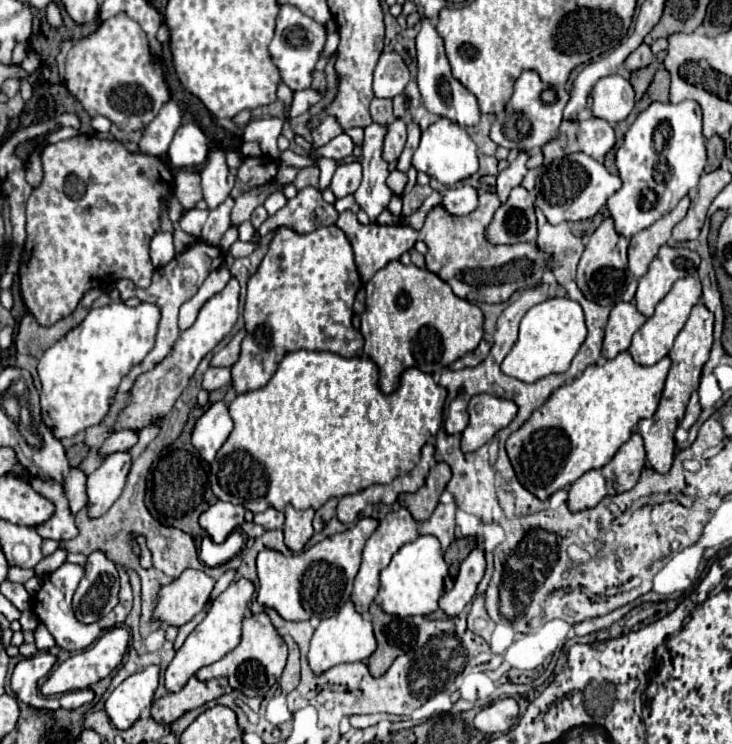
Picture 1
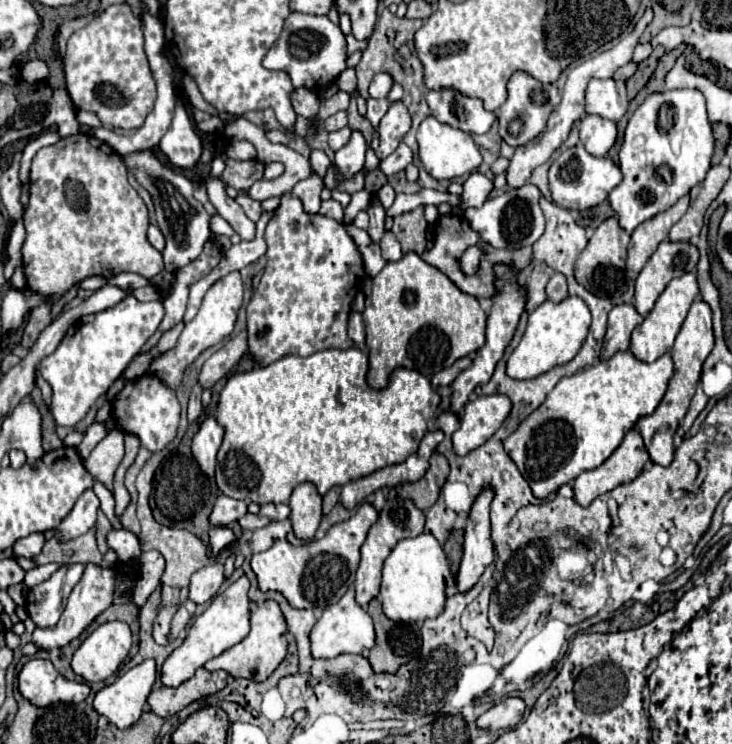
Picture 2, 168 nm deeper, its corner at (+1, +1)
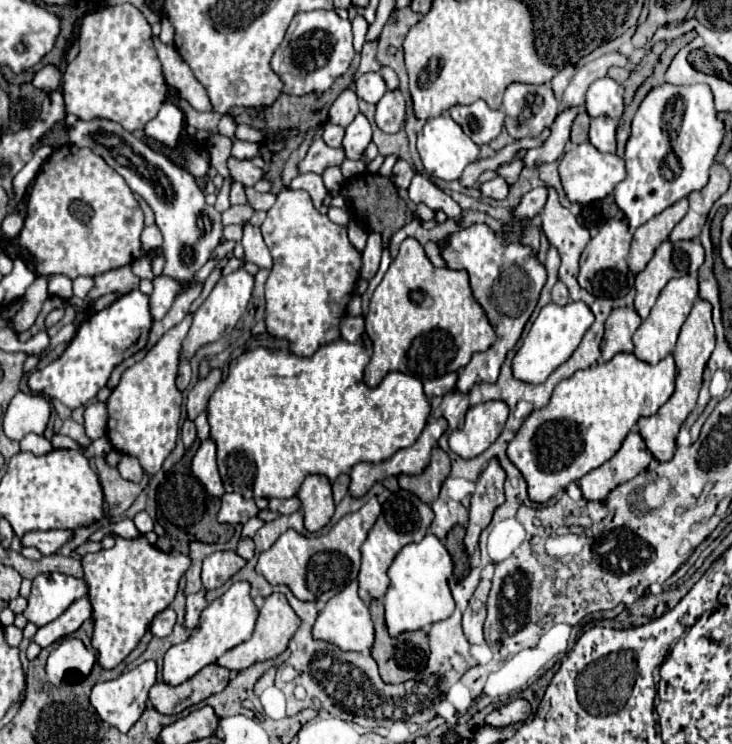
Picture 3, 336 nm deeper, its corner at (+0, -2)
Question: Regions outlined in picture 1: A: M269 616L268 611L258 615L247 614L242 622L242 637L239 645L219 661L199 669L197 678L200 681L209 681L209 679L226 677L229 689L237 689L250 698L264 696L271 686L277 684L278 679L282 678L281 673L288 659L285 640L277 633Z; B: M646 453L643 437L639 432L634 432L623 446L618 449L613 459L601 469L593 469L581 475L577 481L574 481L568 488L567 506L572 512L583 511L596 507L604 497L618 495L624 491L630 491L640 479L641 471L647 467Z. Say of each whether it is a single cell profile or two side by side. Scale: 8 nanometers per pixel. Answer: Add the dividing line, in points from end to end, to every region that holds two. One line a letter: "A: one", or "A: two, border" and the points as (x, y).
A: one
B: one

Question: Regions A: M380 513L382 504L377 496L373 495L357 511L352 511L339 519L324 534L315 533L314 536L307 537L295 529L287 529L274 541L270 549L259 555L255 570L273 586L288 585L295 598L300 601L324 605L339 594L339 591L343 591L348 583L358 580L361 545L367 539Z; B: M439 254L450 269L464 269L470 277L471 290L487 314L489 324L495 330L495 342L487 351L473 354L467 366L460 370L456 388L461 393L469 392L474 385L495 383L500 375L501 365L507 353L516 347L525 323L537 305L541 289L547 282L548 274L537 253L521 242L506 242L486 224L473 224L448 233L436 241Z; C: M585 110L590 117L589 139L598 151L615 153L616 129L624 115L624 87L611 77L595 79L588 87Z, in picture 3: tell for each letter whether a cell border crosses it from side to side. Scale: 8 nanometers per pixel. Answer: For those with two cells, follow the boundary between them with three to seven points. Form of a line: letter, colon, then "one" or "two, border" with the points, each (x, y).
A: one
B: one
C: two, border (592, 118), (604, 114), (618, 120)

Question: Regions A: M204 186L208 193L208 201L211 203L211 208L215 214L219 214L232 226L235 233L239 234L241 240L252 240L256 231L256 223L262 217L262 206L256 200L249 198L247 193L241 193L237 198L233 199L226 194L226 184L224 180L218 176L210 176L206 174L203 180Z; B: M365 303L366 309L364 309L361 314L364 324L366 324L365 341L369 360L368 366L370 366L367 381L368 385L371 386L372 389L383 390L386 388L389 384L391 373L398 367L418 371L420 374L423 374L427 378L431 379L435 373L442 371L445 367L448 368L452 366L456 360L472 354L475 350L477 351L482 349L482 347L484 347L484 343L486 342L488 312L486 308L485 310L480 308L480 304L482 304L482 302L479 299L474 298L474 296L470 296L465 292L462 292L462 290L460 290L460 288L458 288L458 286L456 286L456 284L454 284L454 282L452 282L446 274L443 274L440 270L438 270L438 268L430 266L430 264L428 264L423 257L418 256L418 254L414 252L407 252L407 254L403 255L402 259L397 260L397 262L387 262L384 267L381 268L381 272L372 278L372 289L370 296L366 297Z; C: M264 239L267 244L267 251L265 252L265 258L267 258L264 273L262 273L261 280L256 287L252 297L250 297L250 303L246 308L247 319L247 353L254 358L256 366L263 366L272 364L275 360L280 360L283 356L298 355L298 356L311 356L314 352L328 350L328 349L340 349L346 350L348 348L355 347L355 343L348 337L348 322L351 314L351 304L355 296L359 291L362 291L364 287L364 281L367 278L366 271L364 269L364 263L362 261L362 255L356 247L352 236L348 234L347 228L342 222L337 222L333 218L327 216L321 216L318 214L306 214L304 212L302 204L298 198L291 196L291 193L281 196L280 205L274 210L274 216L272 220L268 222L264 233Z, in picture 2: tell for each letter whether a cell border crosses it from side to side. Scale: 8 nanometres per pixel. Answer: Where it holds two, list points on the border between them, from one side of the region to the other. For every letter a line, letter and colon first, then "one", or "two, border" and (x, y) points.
A: two, border (235, 198), (235, 201), (245, 215), (254, 222)
B: one
C: one

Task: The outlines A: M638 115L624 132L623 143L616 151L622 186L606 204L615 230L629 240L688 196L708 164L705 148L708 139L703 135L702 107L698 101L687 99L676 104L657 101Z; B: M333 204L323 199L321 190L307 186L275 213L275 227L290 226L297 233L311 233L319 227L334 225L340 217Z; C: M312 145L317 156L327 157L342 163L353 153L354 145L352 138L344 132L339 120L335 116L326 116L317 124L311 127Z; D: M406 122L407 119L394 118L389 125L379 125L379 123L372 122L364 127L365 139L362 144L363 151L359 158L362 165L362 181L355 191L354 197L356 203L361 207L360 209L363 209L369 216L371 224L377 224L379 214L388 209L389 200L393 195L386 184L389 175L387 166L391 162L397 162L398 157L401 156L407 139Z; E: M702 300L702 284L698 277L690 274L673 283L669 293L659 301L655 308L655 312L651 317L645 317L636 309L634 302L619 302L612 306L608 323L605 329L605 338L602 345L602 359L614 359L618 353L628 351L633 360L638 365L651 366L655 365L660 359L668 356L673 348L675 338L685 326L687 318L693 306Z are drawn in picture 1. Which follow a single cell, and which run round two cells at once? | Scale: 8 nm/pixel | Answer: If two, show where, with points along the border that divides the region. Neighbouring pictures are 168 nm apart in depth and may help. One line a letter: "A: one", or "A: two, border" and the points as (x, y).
A: one
B: one
C: two, border (344, 132), (337, 134), (316, 150)
D: two, border (386, 125), (383, 133), (381, 156), (388, 163)
E: two, border (648, 318), (632, 335), (628, 350)

